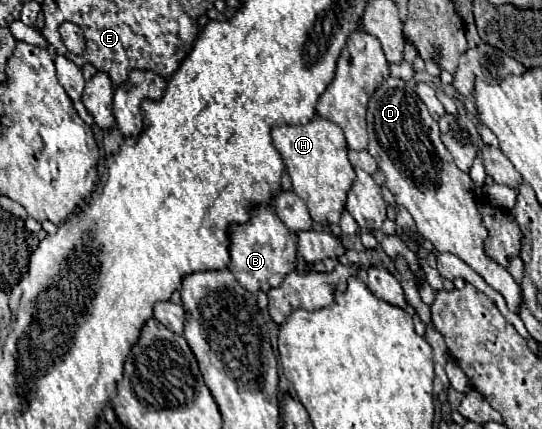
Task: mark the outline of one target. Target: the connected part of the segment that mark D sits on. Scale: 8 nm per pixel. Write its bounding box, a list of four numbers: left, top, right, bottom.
[366,77,522,311]

